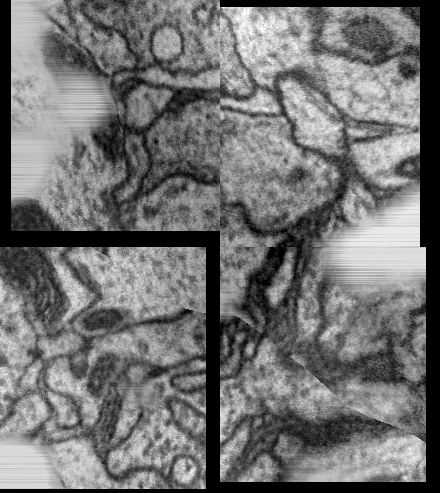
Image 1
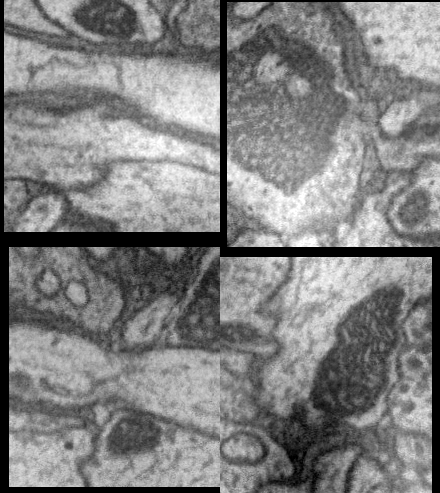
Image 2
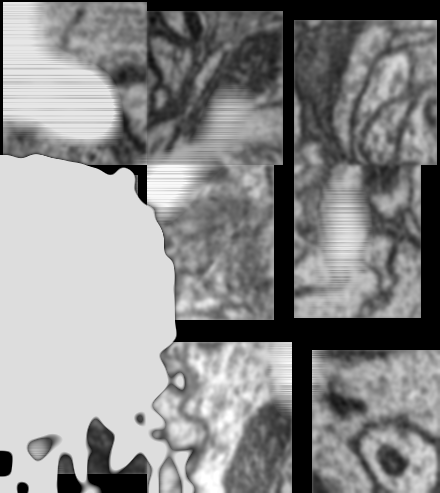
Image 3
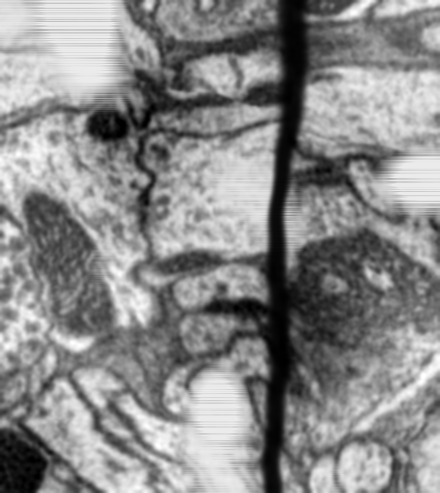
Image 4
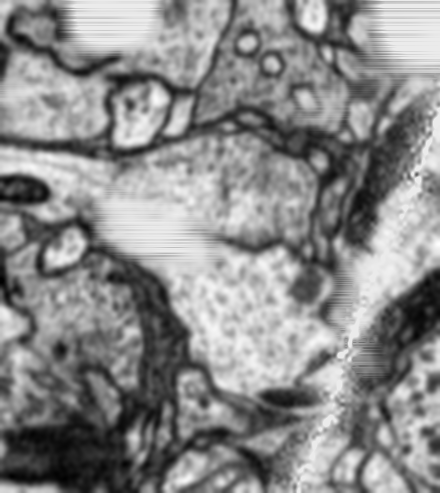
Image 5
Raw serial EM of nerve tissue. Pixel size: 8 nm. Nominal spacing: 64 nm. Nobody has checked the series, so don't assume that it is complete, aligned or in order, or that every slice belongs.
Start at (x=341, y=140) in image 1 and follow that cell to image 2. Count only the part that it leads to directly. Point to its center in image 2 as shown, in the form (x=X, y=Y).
(x=104, y=4)

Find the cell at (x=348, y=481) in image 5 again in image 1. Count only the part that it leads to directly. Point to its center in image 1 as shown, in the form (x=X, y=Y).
(x=66, y=412)

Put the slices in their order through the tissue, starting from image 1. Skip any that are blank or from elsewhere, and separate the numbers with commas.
1, 5, 3, 4, 2

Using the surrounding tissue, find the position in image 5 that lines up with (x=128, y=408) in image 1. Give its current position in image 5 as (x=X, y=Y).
(x=275, y=487)

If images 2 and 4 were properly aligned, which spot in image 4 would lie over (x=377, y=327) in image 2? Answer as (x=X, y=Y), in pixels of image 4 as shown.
(x=58, y=251)

